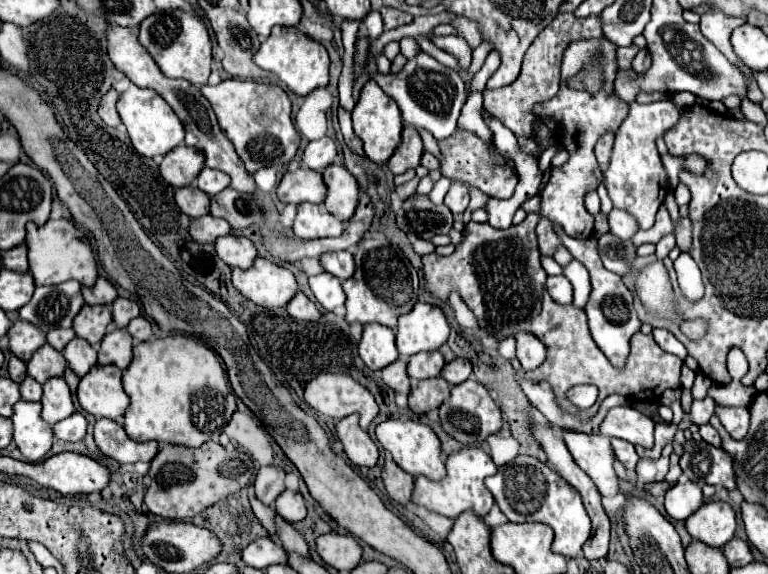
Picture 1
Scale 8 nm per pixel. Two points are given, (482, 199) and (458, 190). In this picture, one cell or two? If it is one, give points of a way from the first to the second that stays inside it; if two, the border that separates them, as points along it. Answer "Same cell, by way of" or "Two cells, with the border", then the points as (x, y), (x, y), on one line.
Two cells, with the border (463, 216), (464, 212), (467, 210), (467, 207), (469, 206), (470, 201), (468, 186)

